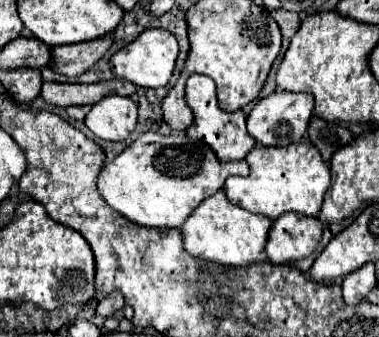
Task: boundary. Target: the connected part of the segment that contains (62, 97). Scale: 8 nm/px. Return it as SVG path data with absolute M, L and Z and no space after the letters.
M109 79L109 81L99 81L91 85L81 85L81 83L53 83L45 81L41 89L41 97L51 103L51 105L95 105L103 97L117 93L123 97L129 97L135 93L135 85L123 79Z

